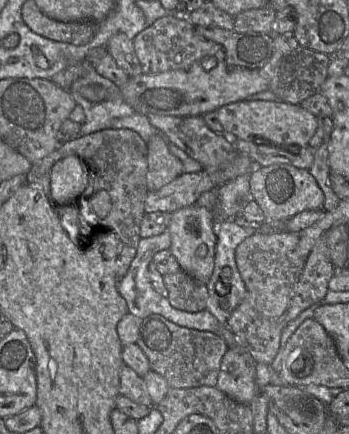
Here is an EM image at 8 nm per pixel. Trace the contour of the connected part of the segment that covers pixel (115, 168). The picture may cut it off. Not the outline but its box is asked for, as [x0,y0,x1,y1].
[26,129,149,277]

